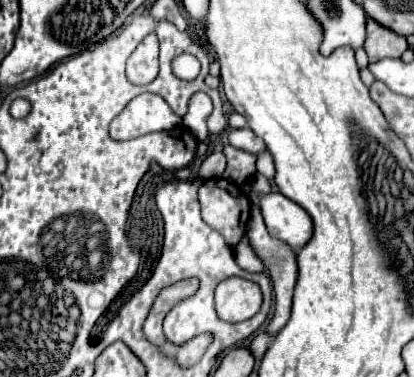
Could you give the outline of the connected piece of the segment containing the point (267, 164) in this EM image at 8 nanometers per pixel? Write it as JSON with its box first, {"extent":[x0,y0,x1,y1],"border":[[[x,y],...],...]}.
{"extent":[256,149,275,179],"border":[[[264,149],[264,151],[258,155],[258,163],[256,163],[256,167],[258,167],[258,173],[262,173],[266,179],[272,179],[272,177],[274,177],[275,168],[273,158],[268,149]]]}

